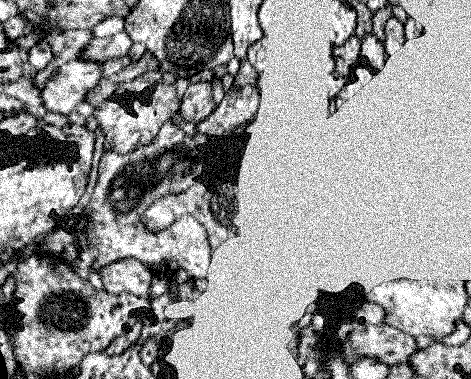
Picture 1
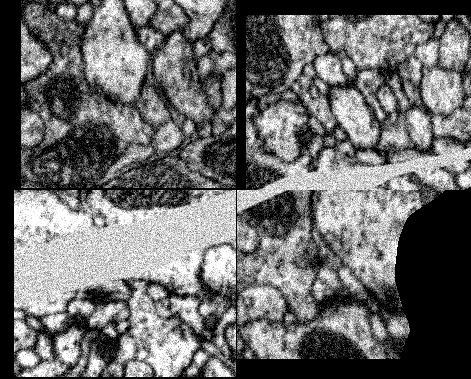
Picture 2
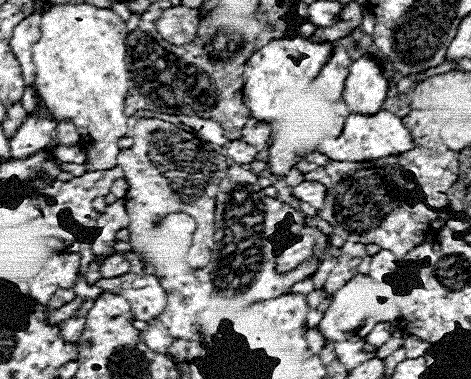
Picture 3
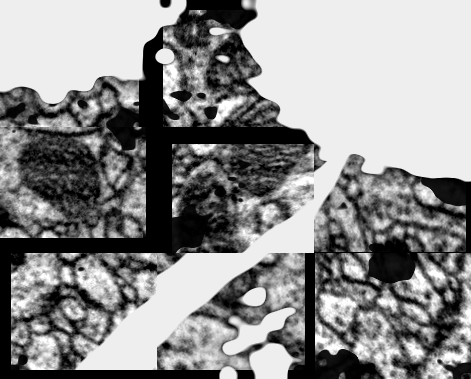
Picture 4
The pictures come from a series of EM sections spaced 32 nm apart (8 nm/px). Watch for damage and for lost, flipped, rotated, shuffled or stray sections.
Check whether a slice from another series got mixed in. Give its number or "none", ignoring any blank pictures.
none

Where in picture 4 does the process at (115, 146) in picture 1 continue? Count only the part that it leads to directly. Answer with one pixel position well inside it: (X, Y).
(128, 227)

